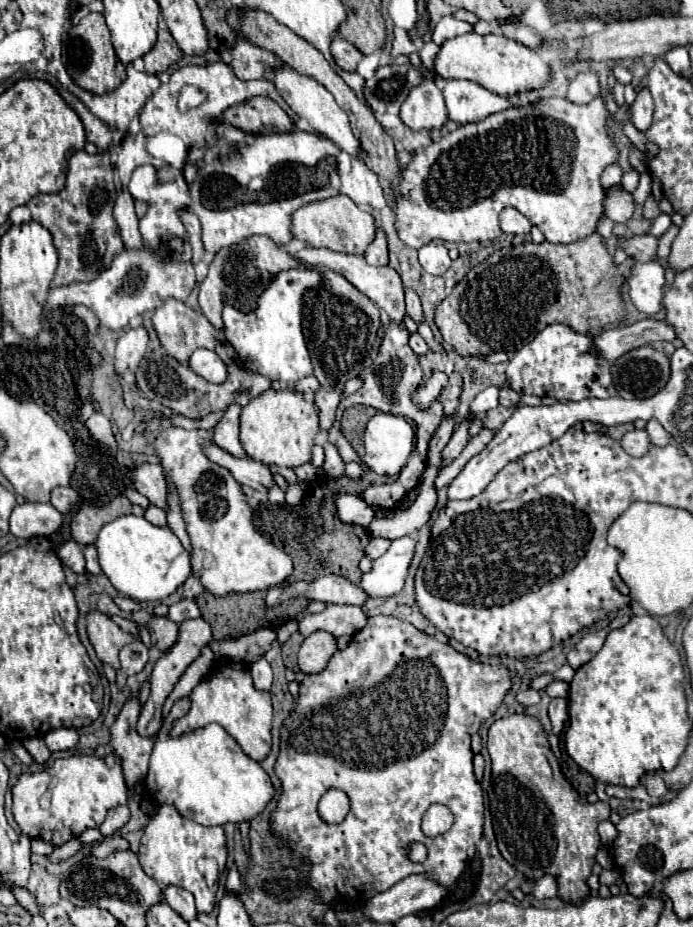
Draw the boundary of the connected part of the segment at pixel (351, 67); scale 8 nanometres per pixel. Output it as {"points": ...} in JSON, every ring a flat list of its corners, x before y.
{"points":[[335,37,333,45,331,45,331,53,335,63,343,69,343,71,355,71,357,63,363,59,363,53,359,49,355,49,349,41]]}

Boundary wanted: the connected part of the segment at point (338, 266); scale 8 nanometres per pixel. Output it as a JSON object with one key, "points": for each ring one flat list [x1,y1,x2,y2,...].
{"points":[[303,249,299,253,295,253,295,257,299,257,303,263,307,265,323,265,329,269,335,269,337,273,341,273,347,281,351,281,361,293,365,293,371,301,375,301,393,323,403,323,405,319,405,305,403,305,403,283,397,275,395,269,391,267,373,267,367,265,363,257,359,255,345,255,345,253,335,253,329,249]]}

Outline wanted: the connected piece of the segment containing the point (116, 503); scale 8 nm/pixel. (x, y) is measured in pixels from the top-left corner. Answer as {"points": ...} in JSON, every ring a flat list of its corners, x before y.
{"points":[[117,495,107,505,85,503,71,519,71,539,81,547,93,545,99,529,121,515,143,515,145,511,139,505,133,505,125,495]]}

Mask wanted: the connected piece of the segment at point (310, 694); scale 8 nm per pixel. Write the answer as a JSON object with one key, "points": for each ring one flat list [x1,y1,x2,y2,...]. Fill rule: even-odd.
{"points":[[379,615,379,617,369,617,367,619,367,625,353,635,351,643,345,649,339,649,331,657,331,661,329,661,329,665,327,665,327,669,323,673,319,673,319,675,307,675,301,681,301,689,299,689,299,697,297,697,297,709,285,719,283,729,281,729,281,753,277,757,275,773,283,781,283,793,281,793,281,799,277,803,277,809,271,815,271,827,277,831,277,835,287,837,289,843,293,845,293,849,301,857,305,857,305,861,311,867,311,871,309,871,309,885,317,889,321,901,325,901,327,905,331,905,339,897,345,903,349,903,355,909,359,909,359,905,363,905,363,901,369,901,373,895,377,895,381,891,387,891,389,887,393,887,395,883,399,883,401,879,405,879,409,875,425,873,431,881,439,883,445,889,449,889,457,881,457,877,465,869,465,863,469,859,469,851,473,849,473,845,483,835,483,791,481,791,481,785,475,781,475,775,473,775,471,735,477,733,479,727,481,727,481,723,485,723,497,711,497,707,503,703,503,697,507,695,507,691,513,685,511,679,513,679,513,671,509,667,505,667,505,665,485,665,485,663,473,661,467,655,457,653,449,643,441,643,435,637,431,637,431,635,415,629,411,623,399,621,395,617,383,617,383,615],[305,751,363,751,363,753,355,753,355,757,351,759,351,765,347,765,341,753,339,753,339,757,331,757,331,755,323,755,323,753,305,753],[331,787,345,791,349,795,349,799,351,799,351,809,349,809,345,821,339,823,339,825,327,825,325,821,321,821,321,817,317,813,317,803,319,803,321,795,327,789,331,789],[431,803,441,803,441,805,449,807,451,813,453,813,453,817,455,817,453,827,447,833,437,835,435,839,423,835,423,831,421,831,421,817,423,817,423,813,427,811,427,807],[415,841,425,843,425,847,429,851,427,861,419,863,419,865,413,863,413,861,409,861,409,857,407,857,407,847,411,843,415,843]]}

